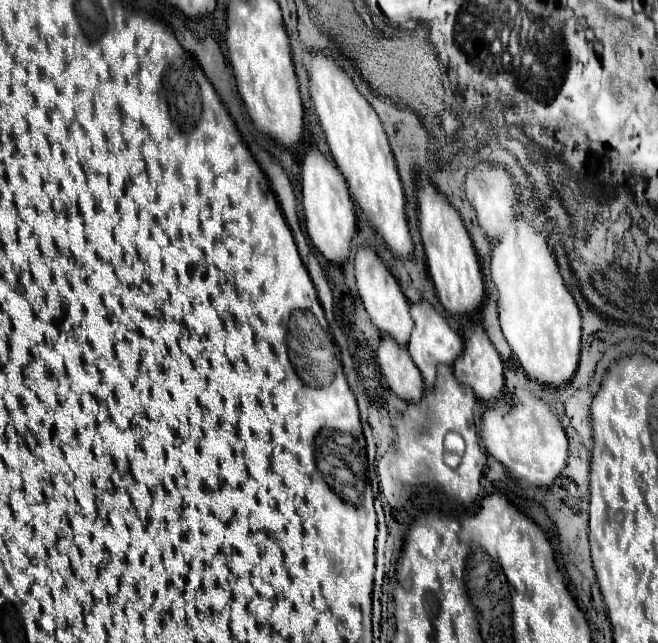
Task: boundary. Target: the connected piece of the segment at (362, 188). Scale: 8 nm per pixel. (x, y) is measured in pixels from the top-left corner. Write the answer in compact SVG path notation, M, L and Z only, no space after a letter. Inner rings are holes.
M314 50L308 58L308 78L310 78L310 98L312 98L312 106L320 118L320 126L326 134L326 142L330 148L330 154L338 166L338 170L346 176L348 188L352 198L358 202L358 206L362 208L362 212L368 216L368 220L372 222L374 230L384 238L386 246L400 256L408 256L412 254L412 238L408 232L408 224L406 224L406 210L404 210L404 190L400 184L400 176L398 176L398 168L396 168L396 160L394 154L390 150L386 132L382 128L382 122L376 114L376 110L368 104L368 100L358 92L358 88L354 86L352 78L346 74L346 70L342 66L338 66L338 62L332 56L326 56L322 50Z

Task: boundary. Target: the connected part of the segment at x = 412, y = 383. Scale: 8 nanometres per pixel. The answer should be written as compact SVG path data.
M382 336L382 342L376 354L390 390L394 390L400 398L408 402L420 400L424 390L424 380L418 366L412 362L408 348L398 346L390 336Z

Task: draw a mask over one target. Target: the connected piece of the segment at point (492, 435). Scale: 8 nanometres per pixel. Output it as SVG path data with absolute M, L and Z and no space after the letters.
M516 388L510 400L498 400L486 408L480 424L480 438L490 456L512 472L518 482L552 486L568 460L568 436L556 412L528 388Z

